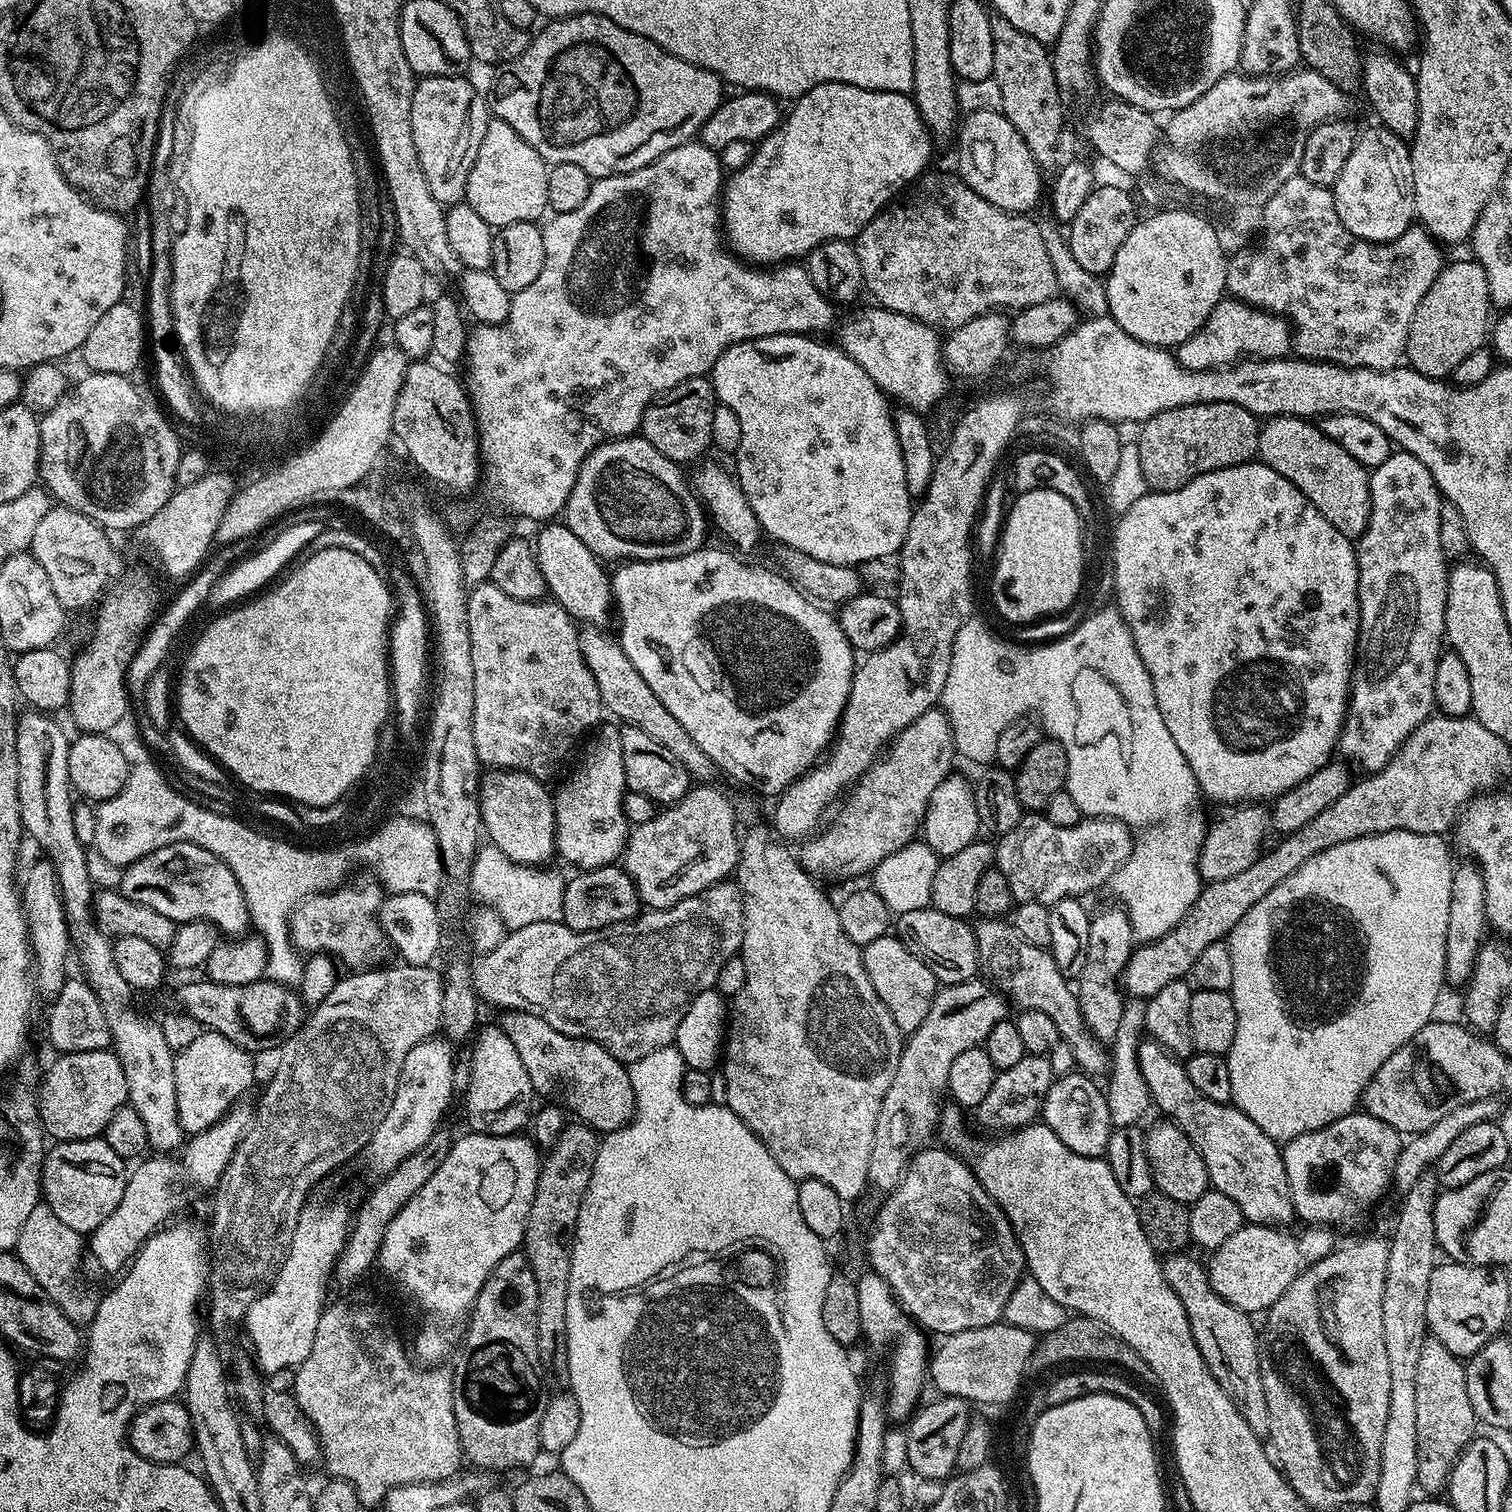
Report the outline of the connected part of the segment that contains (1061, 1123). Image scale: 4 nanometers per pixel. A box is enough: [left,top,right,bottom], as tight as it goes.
[1039,1070,1114,1157]

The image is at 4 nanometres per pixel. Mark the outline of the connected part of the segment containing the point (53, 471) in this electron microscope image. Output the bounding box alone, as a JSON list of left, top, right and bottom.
[38,372,182,533]

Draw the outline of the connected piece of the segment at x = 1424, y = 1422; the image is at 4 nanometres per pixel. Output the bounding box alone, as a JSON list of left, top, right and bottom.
[1414,1338,1478,1494]

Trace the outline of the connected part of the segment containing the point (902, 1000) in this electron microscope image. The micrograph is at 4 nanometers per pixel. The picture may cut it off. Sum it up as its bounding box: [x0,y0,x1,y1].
[862,934,938,1034]

